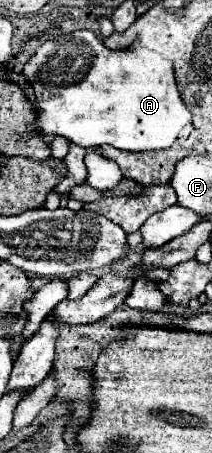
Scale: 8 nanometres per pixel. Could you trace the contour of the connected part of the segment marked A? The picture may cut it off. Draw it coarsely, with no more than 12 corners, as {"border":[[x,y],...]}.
{"border":[[93,31],[23,67],[35,129],[169,149],[191,121],[173,63]]}

